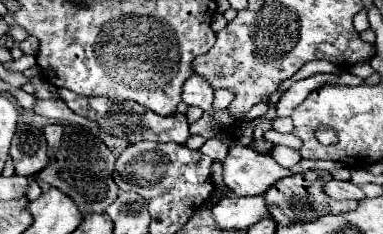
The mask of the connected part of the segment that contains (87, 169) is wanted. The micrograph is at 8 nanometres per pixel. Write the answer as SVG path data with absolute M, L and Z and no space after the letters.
M48 124L44 126L44 134L50 146L50 166L46 166L42 174L36 174L36 178L70 194L78 202L82 214L104 214L120 192L112 178L116 164L112 150L92 132L70 124Z

